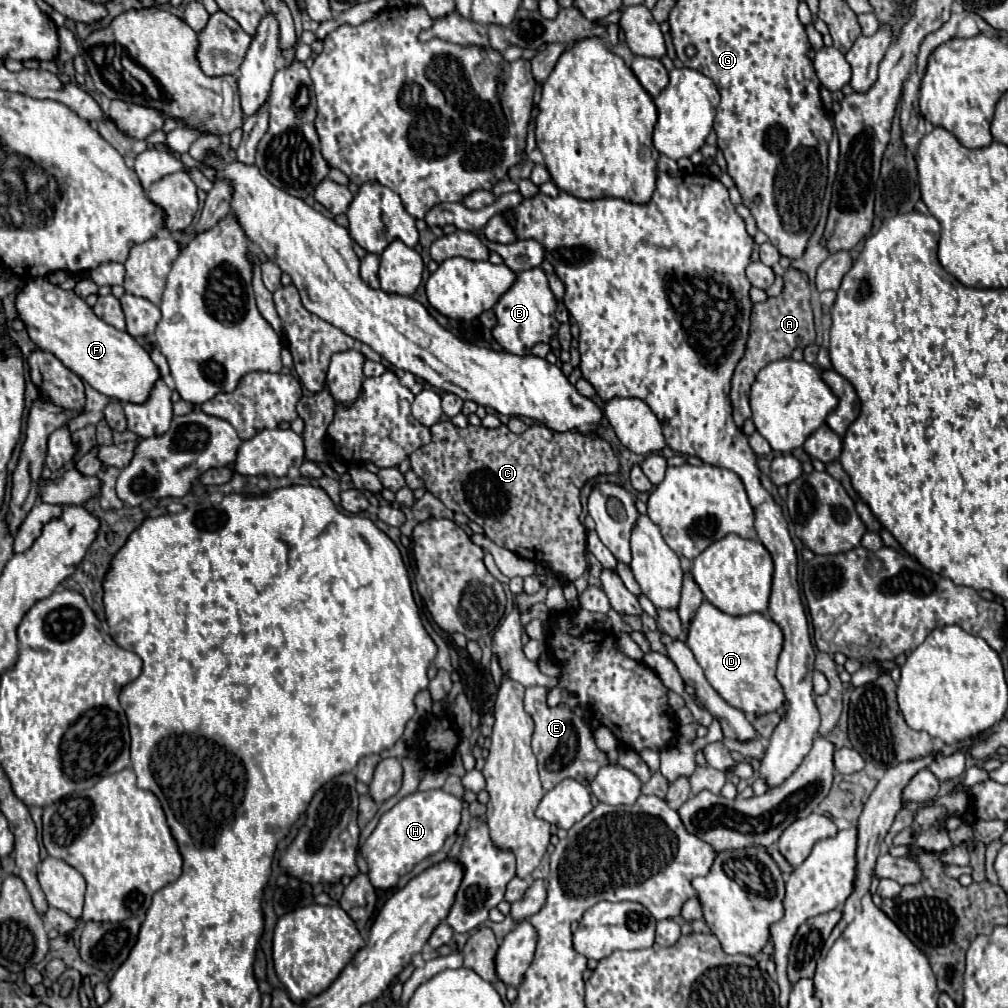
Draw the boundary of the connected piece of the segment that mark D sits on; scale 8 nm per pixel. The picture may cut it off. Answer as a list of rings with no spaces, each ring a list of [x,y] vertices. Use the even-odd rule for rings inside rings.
[[[703,600],[689,622],[687,646],[695,654],[695,660],[705,672],[709,684],[731,706],[759,716],[779,710],[785,702],[781,684],[775,676],[777,658],[783,648],[783,632],[771,618],[763,614],[729,616]]]

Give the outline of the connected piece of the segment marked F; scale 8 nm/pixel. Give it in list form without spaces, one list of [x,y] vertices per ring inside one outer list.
[[[33,278],[17,292],[15,308],[35,346],[57,356],[71,372],[91,384],[97,392],[123,404],[141,404],[149,398],[153,384],[159,380],[159,370],[147,350],[127,332],[97,318],[85,300],[73,290],[53,286],[47,278]]]

